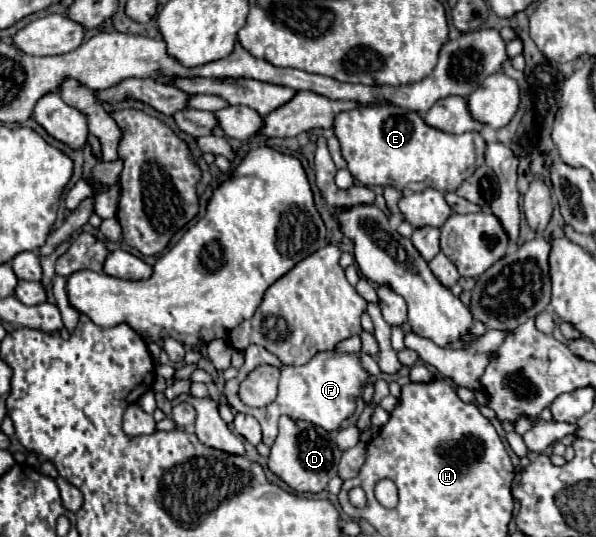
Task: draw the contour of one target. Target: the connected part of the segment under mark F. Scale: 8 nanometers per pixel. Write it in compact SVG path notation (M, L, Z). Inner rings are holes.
M248 346L246 354L246 362L240 368L240 372L250 372L260 364L272 364L282 368L282 378L280 378L280 392L276 402L264 406L264 408L250 408L244 406L238 398L238 384L240 384L240 374L232 380L226 382L226 390L224 396L228 400L228 404L242 414L250 414L254 416L260 426L262 426L262 436L264 436L264 444L272 446L276 440L276 424L278 418L282 414L288 414L290 418L296 420L306 420L312 422L316 426L322 426L324 430L336 430L340 428L340 424L356 410L356 400L360 396L360 388L364 384L364 380L368 378L368 372L360 366L358 362L358 354L338 354L338 352L320 352L316 354L308 364L302 366L286 366L282 364L274 354L270 354L268 350L260 348L260 346Z

